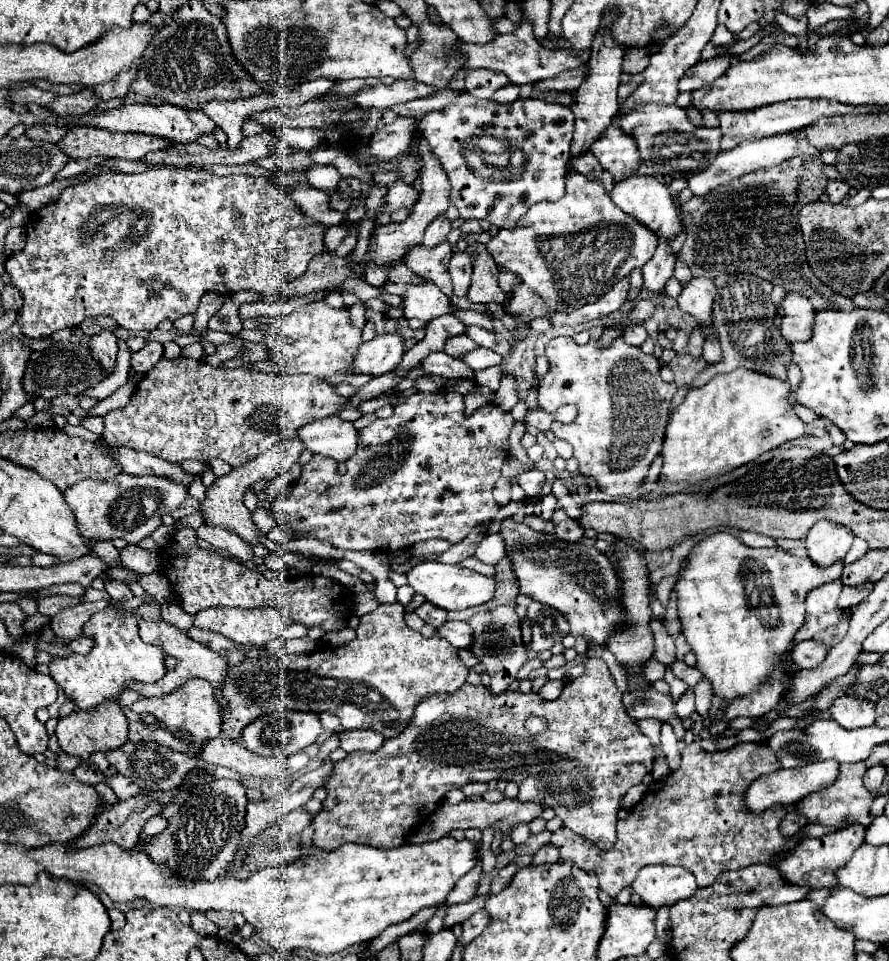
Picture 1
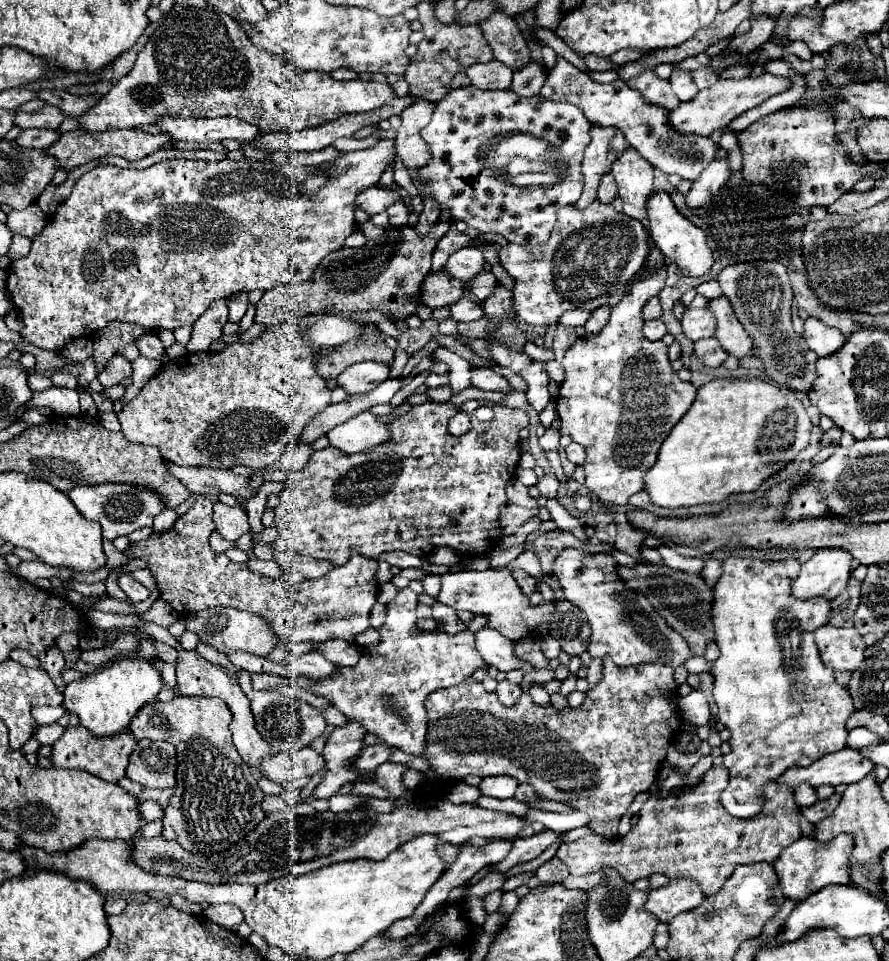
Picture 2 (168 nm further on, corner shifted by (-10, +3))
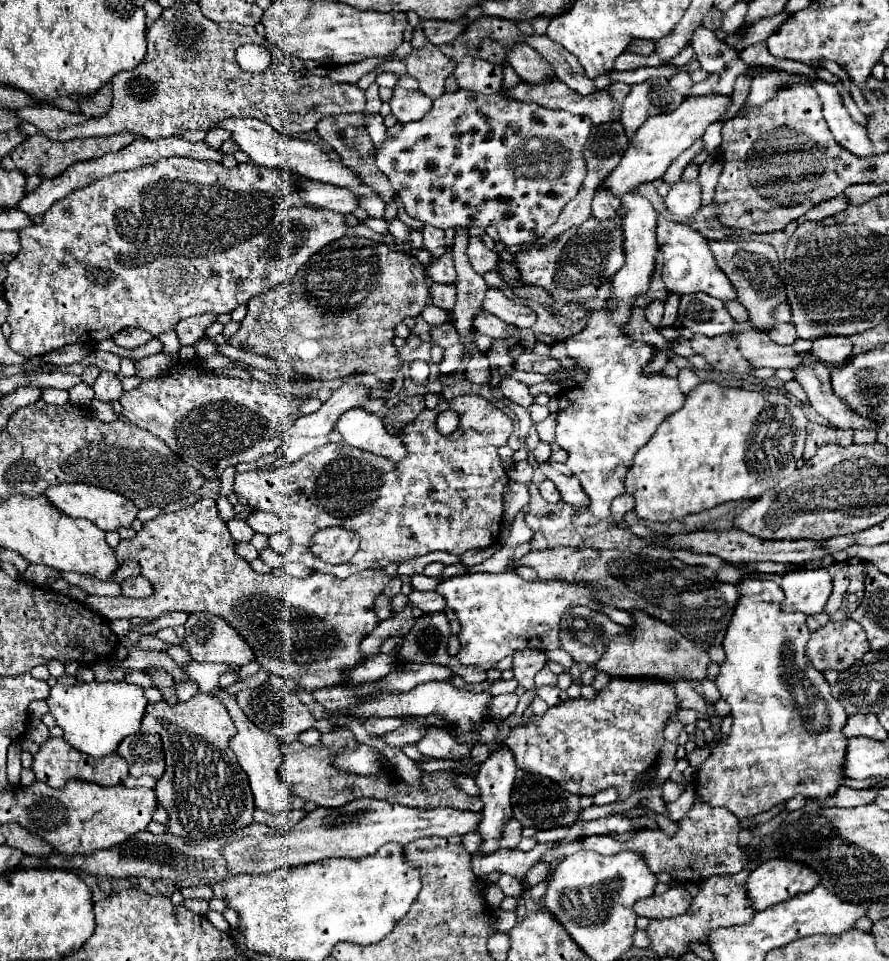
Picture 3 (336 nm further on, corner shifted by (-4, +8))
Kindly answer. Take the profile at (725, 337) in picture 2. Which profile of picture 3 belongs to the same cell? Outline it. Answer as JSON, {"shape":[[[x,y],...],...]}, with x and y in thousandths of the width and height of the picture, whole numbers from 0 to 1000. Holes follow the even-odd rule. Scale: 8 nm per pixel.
{"shape":[[[839,336],[826,338],[826,349],[830,353],[832,367],[848,382],[871,382],[871,384],[895,384],[902,380],[902,374],[891,361],[873,359],[857,344],[844,342]]]}

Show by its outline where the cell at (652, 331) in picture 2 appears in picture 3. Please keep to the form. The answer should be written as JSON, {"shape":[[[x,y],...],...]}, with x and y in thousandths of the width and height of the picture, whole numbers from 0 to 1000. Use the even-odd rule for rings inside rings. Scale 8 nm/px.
{"shape":[[[733,311],[729,317],[727,317],[727,332],[738,340],[747,328],[747,313],[745,311]]]}

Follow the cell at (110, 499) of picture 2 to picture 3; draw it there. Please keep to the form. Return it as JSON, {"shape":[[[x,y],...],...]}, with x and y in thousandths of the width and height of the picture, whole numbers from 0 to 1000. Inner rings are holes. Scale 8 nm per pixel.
{"shape":[[[70,503],[70,505],[61,505],[56,509],[49,511],[49,517],[54,519],[56,525],[61,525],[65,532],[74,534],[76,538],[92,538],[103,542],[110,550],[115,553],[130,553],[135,548],[146,548],[148,542],[153,540],[153,528],[148,525],[148,521],[144,521],[142,517],[115,509],[115,507],[106,507],[106,505],[97,505],[97,503]]]}

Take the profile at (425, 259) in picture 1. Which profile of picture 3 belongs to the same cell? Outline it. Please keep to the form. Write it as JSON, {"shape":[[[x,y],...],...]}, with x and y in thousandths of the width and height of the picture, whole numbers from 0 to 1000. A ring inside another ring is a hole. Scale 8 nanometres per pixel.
{"shape":[[[529,247],[526,253],[526,261],[524,265],[529,267],[531,278],[535,280],[535,284],[544,286],[549,282],[560,282],[562,280],[562,267],[558,261],[551,261],[540,247]]]}

